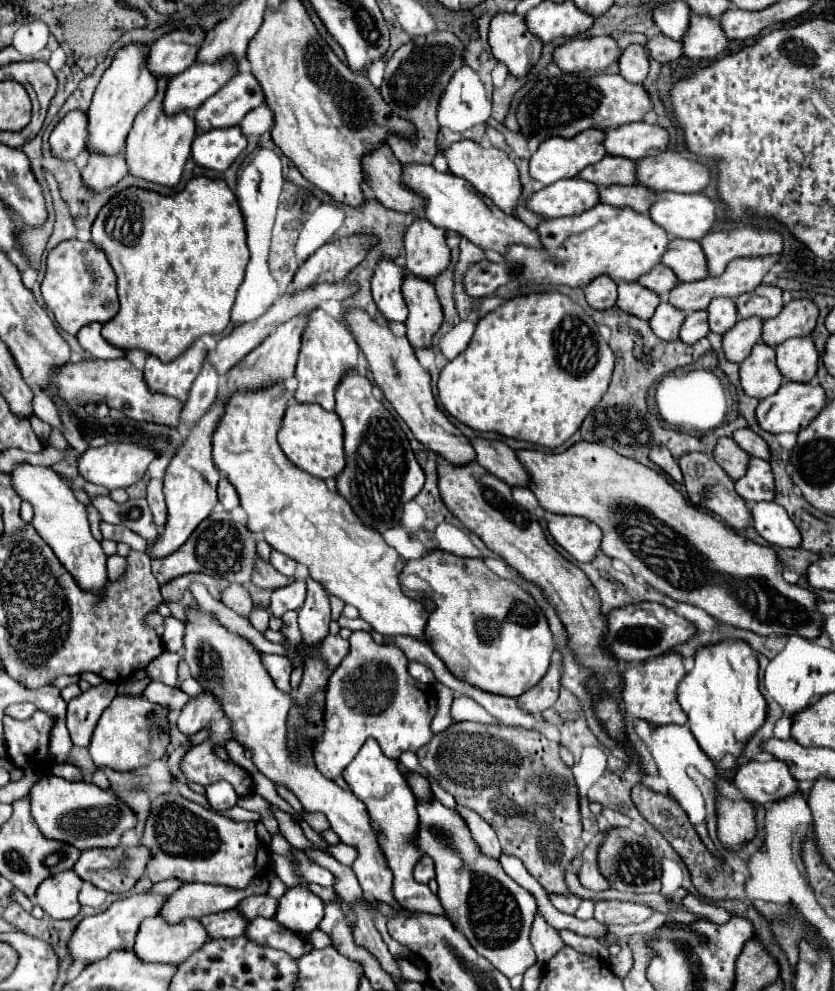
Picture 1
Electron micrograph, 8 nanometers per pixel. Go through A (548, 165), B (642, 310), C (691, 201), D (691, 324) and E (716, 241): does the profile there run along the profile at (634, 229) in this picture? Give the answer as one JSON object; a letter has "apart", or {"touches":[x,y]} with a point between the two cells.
{"A":"apart","B":{"touches":[626,281]},"C":{"touches":[658,225]},"D":"apart","E":"apart"}

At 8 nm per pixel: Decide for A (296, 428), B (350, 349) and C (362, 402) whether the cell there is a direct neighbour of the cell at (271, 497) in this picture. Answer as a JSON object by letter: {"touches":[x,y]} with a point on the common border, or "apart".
{"A":{"touches":[284,452]},"B":{"touches":[296,388]},"C":{"touches":[357,514]}}

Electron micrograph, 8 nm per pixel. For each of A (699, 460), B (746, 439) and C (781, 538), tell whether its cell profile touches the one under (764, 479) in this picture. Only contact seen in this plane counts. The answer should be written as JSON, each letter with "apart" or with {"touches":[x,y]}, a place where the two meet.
{"A":{"touches":[738,494]},"B":{"touches":[760,457]},"C":{"touches":[761,500]}}

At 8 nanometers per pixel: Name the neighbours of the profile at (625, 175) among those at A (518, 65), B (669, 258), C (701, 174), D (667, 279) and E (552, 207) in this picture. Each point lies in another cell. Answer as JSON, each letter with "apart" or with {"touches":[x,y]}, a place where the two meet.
{"A":"apart","B":"apart","C":{"touches":[633,171]},"D":"apart","E":{"touches":[587,181]}}

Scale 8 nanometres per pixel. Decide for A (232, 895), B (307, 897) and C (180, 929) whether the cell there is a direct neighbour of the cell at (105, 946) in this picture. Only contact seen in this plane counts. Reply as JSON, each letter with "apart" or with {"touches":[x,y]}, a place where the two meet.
{"A":{"touches":[163,905]},"B":"apart","C":{"touches":[139,927]}}

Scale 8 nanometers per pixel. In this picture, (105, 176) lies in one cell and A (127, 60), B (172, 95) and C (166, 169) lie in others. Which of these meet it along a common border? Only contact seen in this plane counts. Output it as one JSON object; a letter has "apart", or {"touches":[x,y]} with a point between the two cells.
{"A":{"touches":[105,153]},"B":"apart","C":{"touches":[126,161]}}

